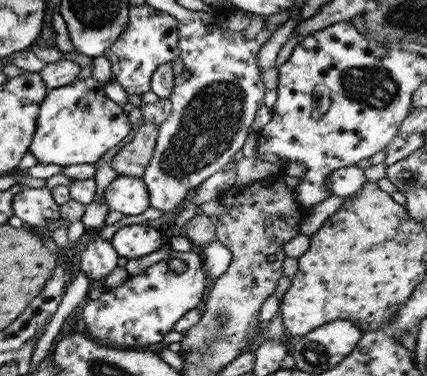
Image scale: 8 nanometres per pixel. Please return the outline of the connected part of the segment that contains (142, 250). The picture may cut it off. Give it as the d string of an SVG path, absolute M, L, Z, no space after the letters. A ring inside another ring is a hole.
M145 223L125 225L117 229L111 240L117 254L127 260L147 256L166 243L162 229Z

